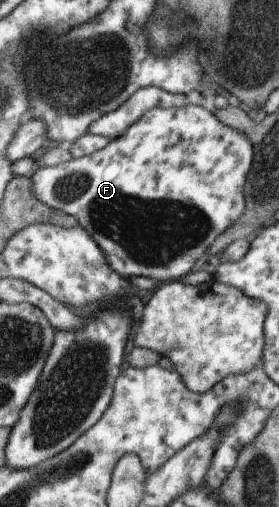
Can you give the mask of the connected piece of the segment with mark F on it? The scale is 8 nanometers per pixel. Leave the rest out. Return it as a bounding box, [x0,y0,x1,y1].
[29,105,254,284]

